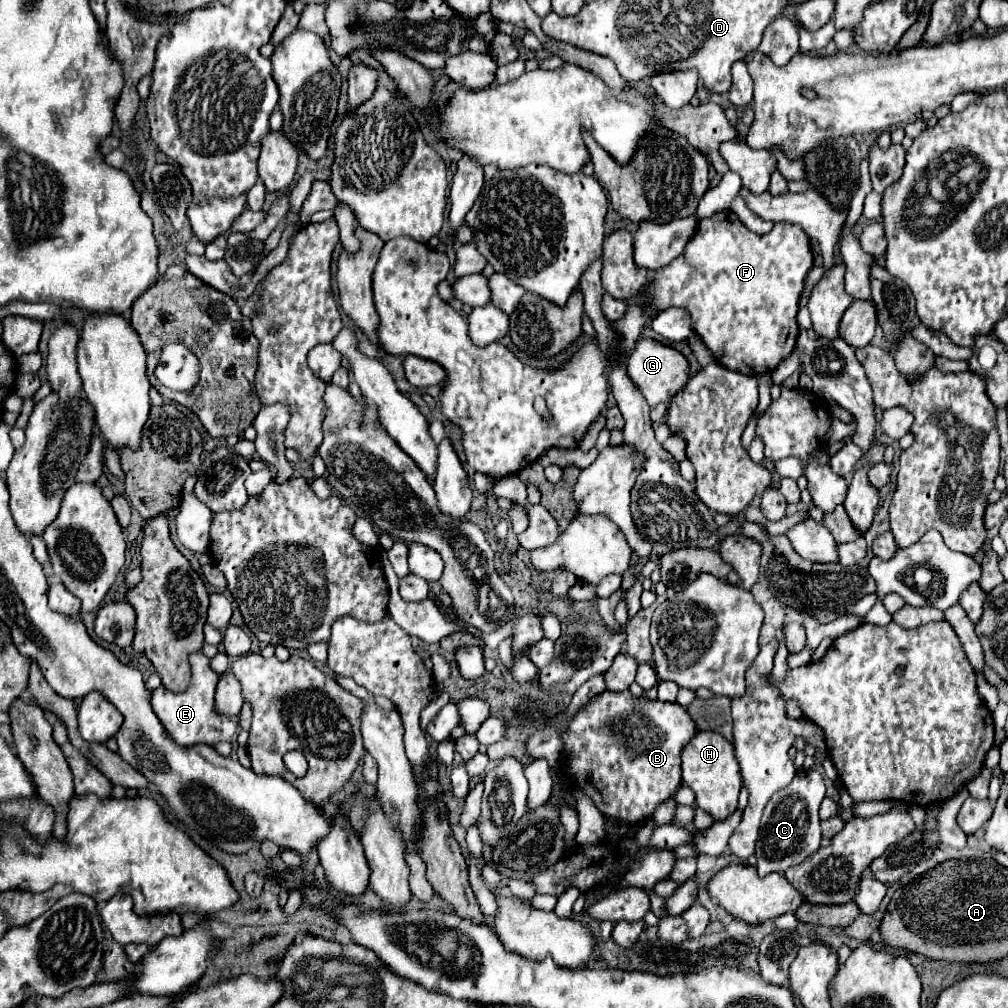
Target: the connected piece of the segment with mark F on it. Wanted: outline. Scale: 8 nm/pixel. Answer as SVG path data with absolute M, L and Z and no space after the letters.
M722 211L698 223L698 229L688 241L684 253L674 259L668 269L664 267L656 271L650 285L644 285L644 291L648 291L652 301L652 313L668 307L686 309L692 315L692 327L704 339L720 365L744 375L762 375L774 371L796 347L798 301L810 267L810 239L800 225L776 223L770 233L756 235L744 227L732 211Z

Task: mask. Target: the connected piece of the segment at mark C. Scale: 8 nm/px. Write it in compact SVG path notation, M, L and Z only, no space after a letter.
M802 769L796 773L794 781L780 789L766 805L760 833L756 839L756 859L758 859L758 875L766 877L768 873L784 873L786 869L802 863L806 857L818 851L820 847L820 817L818 807L826 797L824 779L816 769Z

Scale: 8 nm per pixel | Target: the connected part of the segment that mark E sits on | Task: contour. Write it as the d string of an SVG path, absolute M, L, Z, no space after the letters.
M196 651L190 657L190 667L192 667L192 679L190 679L190 687L184 693L170 693L162 685L156 691L152 691L150 703L152 703L156 717L160 719L164 729L170 733L170 737L178 745L184 745L184 747L198 745L198 743L216 745L220 741L232 741L238 735L240 715L226 717L226 715L220 715L216 711L214 689L216 689L216 683L218 683L218 675L212 671L210 659L202 651Z

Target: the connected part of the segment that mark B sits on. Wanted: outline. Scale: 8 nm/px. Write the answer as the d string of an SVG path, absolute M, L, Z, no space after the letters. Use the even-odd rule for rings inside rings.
M604 691L596 699L592 699L568 725L564 733L564 755L568 765L568 775L572 779L572 787L582 789L596 807L610 819L630 821L632 825L652 817L654 809L670 799L680 785L680 753L684 745L696 735L696 723L688 715L688 711L678 703L662 703L662 701L646 701L644 697L634 697L632 693L608 693ZM646 723L654 731L646 731Z

